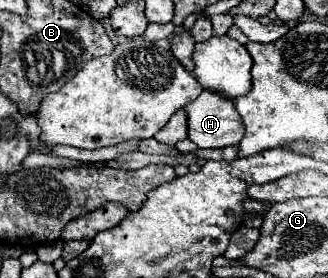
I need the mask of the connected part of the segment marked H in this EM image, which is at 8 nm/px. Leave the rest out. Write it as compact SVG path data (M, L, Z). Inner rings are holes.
M205 90L197 100L185 106L185 112L189 122L189 140L195 142L199 148L237 146L245 136L245 128L239 112L235 110L233 102L229 102L229 98L221 98L221 94L209 94L209 90Z

